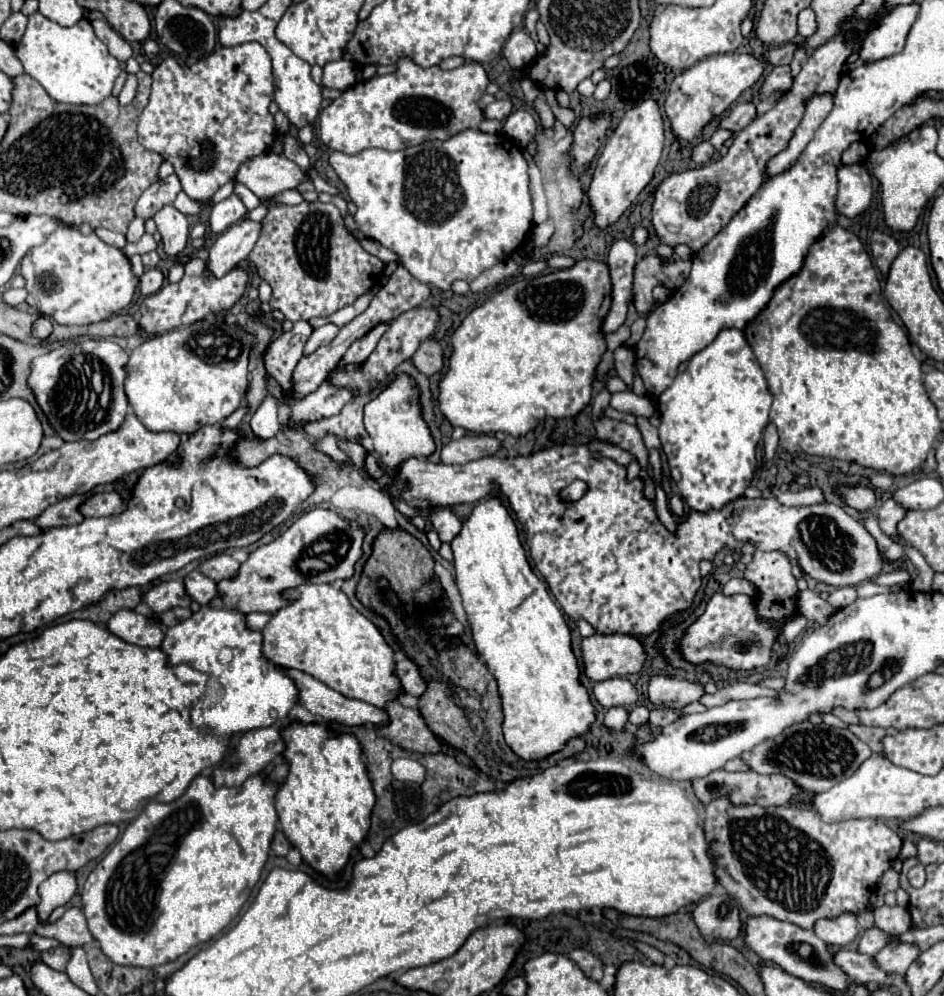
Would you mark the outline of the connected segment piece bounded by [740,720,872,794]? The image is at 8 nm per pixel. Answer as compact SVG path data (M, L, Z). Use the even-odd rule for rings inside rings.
M806 720L792 724L782 734L760 742L740 758L750 766L750 770L758 774L782 774L790 778L800 790L816 794L830 790L836 782L852 776L870 754L872 750L868 744L864 744L848 728L830 728L826 724L812 724Z

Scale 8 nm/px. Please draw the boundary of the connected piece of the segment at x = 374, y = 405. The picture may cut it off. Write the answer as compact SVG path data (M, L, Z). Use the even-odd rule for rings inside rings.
M400 374L384 392L380 392L372 402L366 404L364 424L374 442L376 454L380 454L380 460L392 470L396 466L400 466L400 462L404 462L404 458L428 456L434 450L434 440L430 436L426 422L422 420L422 408L418 402L416 382L406 374ZM410 398L412 398L412 406L410 406L410 410L404 410L402 404Z

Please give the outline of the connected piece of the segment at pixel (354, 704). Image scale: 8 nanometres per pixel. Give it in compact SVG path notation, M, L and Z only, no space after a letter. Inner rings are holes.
M280 668L298 688L298 704L310 710L314 716L322 716L326 722L340 722L346 726L374 724L380 722L380 708L342 696L328 688L324 682L310 674L292 668Z

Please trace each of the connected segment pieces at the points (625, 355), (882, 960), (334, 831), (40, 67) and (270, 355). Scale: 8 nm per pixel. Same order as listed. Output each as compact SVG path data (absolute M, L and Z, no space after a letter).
M620 346L616 352L614 352L614 360L616 360L616 372L618 376L626 382L626 386L630 388L632 386L632 380L634 380L634 350L626 348L626 346Z
M898 944L898 946L884 946L872 960L884 972L904 974L908 970L908 966L918 958L918 954L920 954L918 946Z
M300 720L290 722L280 730L280 736L286 744L282 756L290 766L286 782L276 792L276 812L280 828L302 854L302 858L324 876L336 876L348 862L348 856L354 846L358 846L370 828L370 812L374 806L374 790L368 780L366 768L362 764L362 750L354 734L334 732L324 724L306 724Z
M40 12L28 16L28 28L16 56L24 64L26 74L36 78L56 102L64 104L98 104L112 94L114 80L124 70L124 62L112 58L106 46L96 38L90 22L82 18L78 24L64 28Z
M296 322L290 332L284 332L282 336L274 338L266 352L262 354L266 372L278 380L282 388L292 386L292 370L296 368L298 360L302 358L302 348L306 340L310 338L312 328L308 322Z

